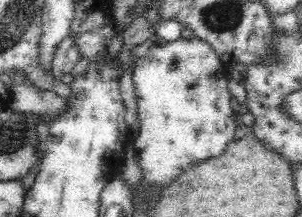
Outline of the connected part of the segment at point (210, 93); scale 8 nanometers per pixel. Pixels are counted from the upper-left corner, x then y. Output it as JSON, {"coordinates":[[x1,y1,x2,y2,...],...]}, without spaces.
{"coordinates":[[195,36,190,40,178,39,162,45,151,43,147,56,136,59,132,82,136,93,139,131,133,135,132,144,143,179,152,188,162,189,194,163,222,155,228,143,234,140,238,125,234,122,235,113,230,106,231,95,226,76,226,66,218,54]]}

